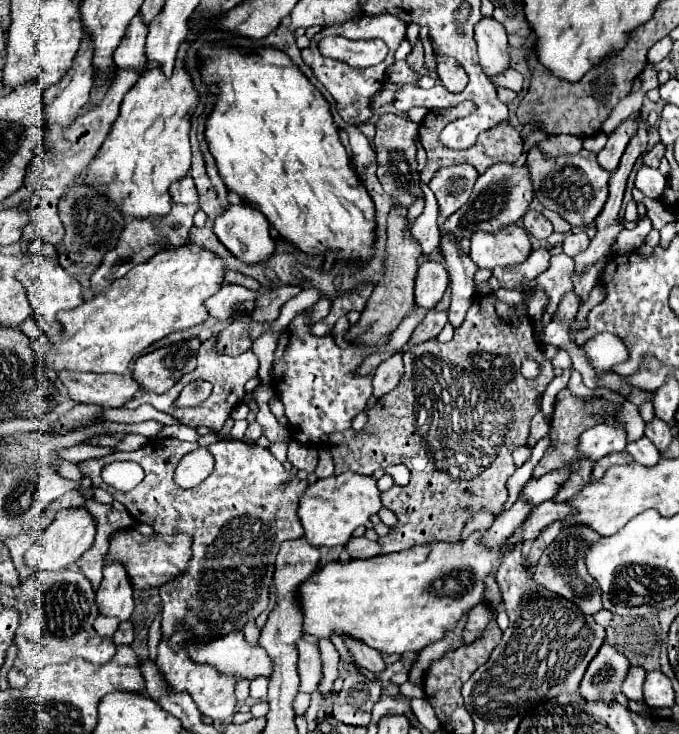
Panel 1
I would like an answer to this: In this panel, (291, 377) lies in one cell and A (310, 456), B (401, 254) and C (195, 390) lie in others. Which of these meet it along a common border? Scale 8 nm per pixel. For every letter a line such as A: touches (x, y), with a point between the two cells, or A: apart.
A: touches (303, 442)
B: touches (389, 334)
C: apart

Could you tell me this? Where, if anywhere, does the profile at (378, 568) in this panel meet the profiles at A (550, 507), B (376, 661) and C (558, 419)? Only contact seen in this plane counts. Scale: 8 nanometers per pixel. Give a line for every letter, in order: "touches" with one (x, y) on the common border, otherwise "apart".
A: touches (526, 518)
B: touches (364, 642)
C: touches (552, 469)

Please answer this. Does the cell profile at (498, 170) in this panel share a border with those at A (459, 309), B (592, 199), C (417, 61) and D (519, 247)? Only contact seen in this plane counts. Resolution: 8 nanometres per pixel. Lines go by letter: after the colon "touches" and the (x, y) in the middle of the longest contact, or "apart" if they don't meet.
A: touches (451, 239)
B: touches (530, 180)
C: apart
D: touches (496, 231)

